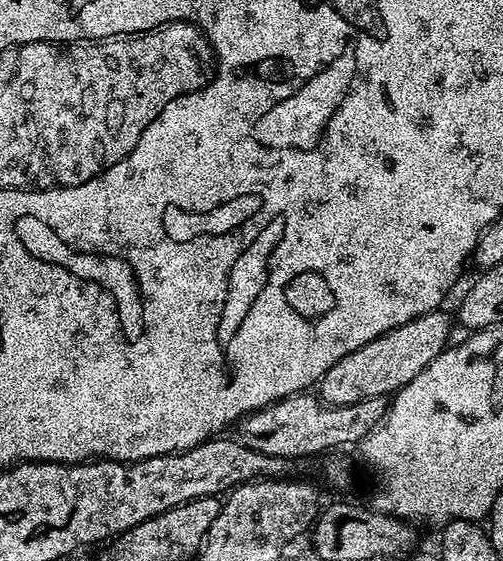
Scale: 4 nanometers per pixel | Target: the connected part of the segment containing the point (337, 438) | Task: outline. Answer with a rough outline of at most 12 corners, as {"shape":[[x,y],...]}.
{"shape":[[295,393],[241,417],[259,453],[312,457],[356,447],[388,397],[327,405]]}

